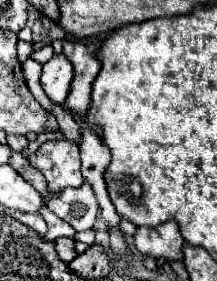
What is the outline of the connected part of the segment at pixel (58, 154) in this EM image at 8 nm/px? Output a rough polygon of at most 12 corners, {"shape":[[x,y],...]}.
{"shape":[[46,141],[28,161],[50,193],[80,187],[80,149]]}

